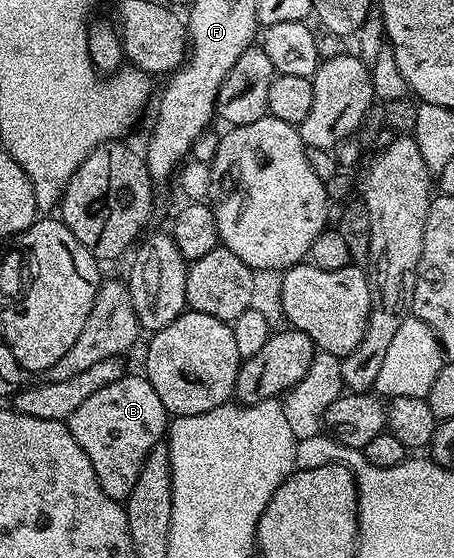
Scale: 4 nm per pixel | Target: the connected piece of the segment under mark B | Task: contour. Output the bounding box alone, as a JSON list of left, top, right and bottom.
[67,374,171,501]

